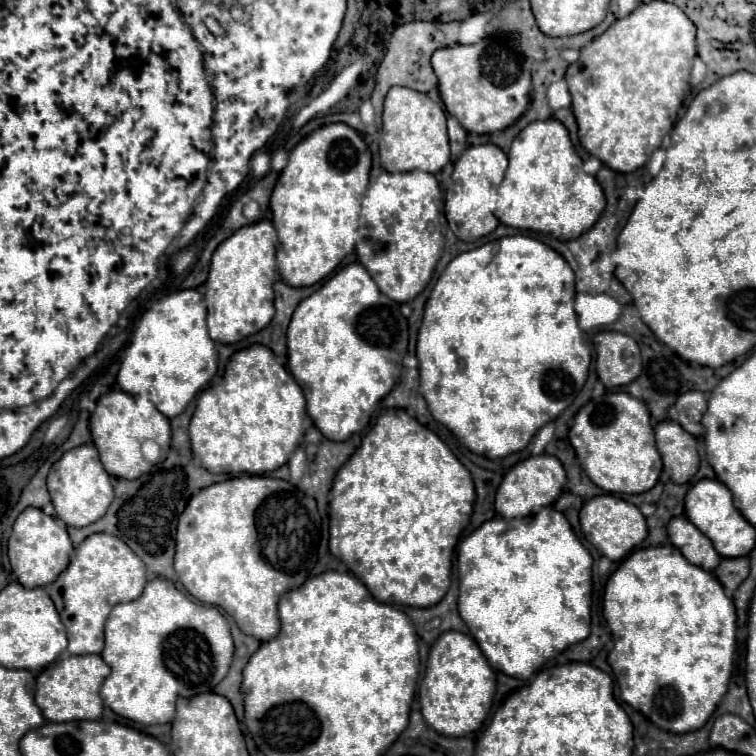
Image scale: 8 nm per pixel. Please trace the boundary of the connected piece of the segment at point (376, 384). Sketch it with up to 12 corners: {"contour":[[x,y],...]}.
{"contour":[[361,264],[301,300],[287,368],[329,440],[363,430],[407,320]]}

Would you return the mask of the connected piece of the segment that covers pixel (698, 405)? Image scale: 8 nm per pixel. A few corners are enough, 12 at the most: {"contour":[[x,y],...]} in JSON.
{"contour":[[703,392],[677,398],[677,422],[693,436],[703,434]]}

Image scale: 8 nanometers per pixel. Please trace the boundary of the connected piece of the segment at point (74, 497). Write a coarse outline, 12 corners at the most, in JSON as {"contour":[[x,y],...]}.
{"contour":[[97,448],[65,452],[47,490],[57,518],[97,522],[113,502]]}

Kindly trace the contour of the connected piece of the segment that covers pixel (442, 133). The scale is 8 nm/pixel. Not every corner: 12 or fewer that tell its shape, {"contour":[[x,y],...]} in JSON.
{"contour":[[393,86],[379,134],[387,172],[439,172],[443,108]]}

